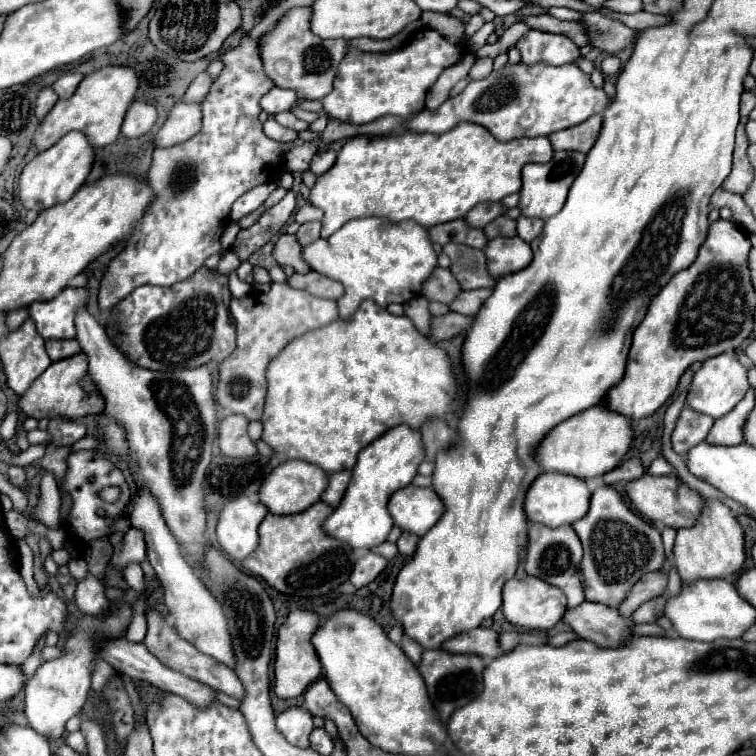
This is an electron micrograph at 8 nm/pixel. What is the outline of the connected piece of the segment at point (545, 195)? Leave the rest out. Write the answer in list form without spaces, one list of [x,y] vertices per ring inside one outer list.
[[[556,152],[548,164],[526,164],[522,168],[522,188],[520,188],[520,202],[518,202],[522,216],[546,220],[554,216],[558,210],[562,210],[568,188],[572,186],[582,164],[584,164],[582,152]]]

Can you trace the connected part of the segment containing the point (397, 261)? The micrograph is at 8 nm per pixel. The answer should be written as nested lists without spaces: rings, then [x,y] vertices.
[[[380,218],[350,220],[330,238],[304,246],[302,254],[312,270],[344,284],[346,294],[338,300],[342,320],[348,320],[364,300],[374,300],[382,308],[410,302],[420,296],[424,282],[438,266],[438,254],[424,226],[416,226],[416,222],[380,226]]]

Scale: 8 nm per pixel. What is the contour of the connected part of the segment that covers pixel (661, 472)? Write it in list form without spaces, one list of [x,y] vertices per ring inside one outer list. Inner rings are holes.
[[[658,456],[652,464],[650,464],[650,468],[648,468],[648,472],[652,474],[652,476],[666,476],[666,474],[672,474],[672,464],[668,464],[662,456]]]

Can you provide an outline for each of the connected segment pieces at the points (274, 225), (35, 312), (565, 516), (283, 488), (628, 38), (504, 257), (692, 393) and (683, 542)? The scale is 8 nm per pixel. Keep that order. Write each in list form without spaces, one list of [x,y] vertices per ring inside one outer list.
[[[288,190],[288,194],[276,206],[266,210],[254,226],[240,230],[232,248],[240,256],[240,260],[248,260],[250,254],[262,248],[288,222],[294,208],[296,208],[296,194]]]
[[[64,288],[56,298],[46,302],[32,302],[30,316],[44,340],[72,338],[76,334],[76,312],[90,302],[86,288]]]
[[[546,472],[546,474],[540,474],[528,488],[528,494],[524,500],[524,512],[530,524],[544,524],[548,528],[558,528],[580,520],[588,512],[588,504],[590,504],[590,490],[584,480],[572,478],[566,474]]]
[[[288,460],[266,476],[266,480],[260,486],[258,498],[272,514],[278,514],[278,516],[298,514],[320,500],[320,494],[324,492],[326,482],[328,482],[326,474],[318,466],[310,466],[308,462],[302,462],[302,460]]]
[[[586,14],[582,24],[588,30],[592,48],[598,48],[602,54],[618,54],[634,40],[634,30],[602,14]]]
[[[498,236],[488,242],[486,246],[486,258],[488,258],[488,270],[500,278],[512,272],[518,272],[526,268],[532,262],[532,248],[522,238],[504,238]]]
[[[720,354],[714,358],[708,358],[702,368],[694,374],[694,380],[688,388],[686,404],[698,414],[708,414],[712,418],[726,416],[746,394],[748,390],[748,378],[746,368],[736,360],[734,354]]]
[[[708,498],[694,526],[680,528],[676,534],[674,564],[684,582],[694,582],[698,578],[724,578],[728,574],[738,574],[744,558],[746,554],[744,554],[742,528],[736,522],[730,508],[722,504],[718,498]]]

